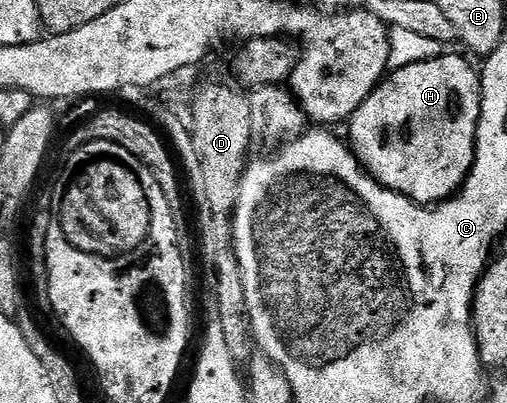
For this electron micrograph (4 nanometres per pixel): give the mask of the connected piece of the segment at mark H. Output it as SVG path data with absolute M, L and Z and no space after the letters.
M445 54L433 60L414 62L410 66L395 69L391 74L385 75L380 85L366 98L366 102L362 102L362 106L358 106L358 110L352 116L352 119L347 121L346 129L348 128L349 137L347 136L347 139L350 141L352 152L356 155L356 161L359 162L360 167L363 168L369 176L373 176L383 188L389 188L398 194L402 194L406 198L410 198L415 204L431 206L433 204L439 204L441 200L451 200L452 197L460 191L460 187L464 185L464 179L468 177L472 163L476 160L476 131L478 130L479 121L480 78L477 69L472 69L460 56Z

